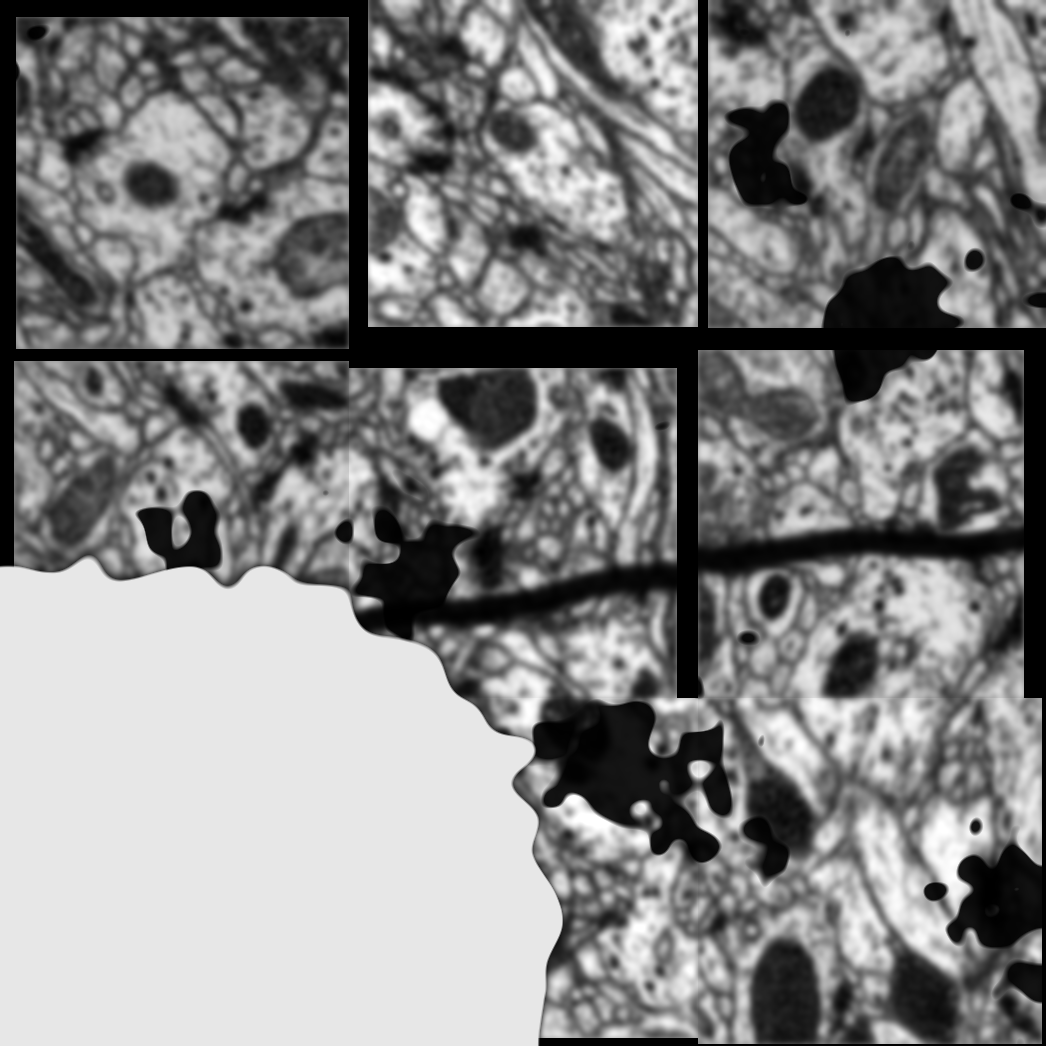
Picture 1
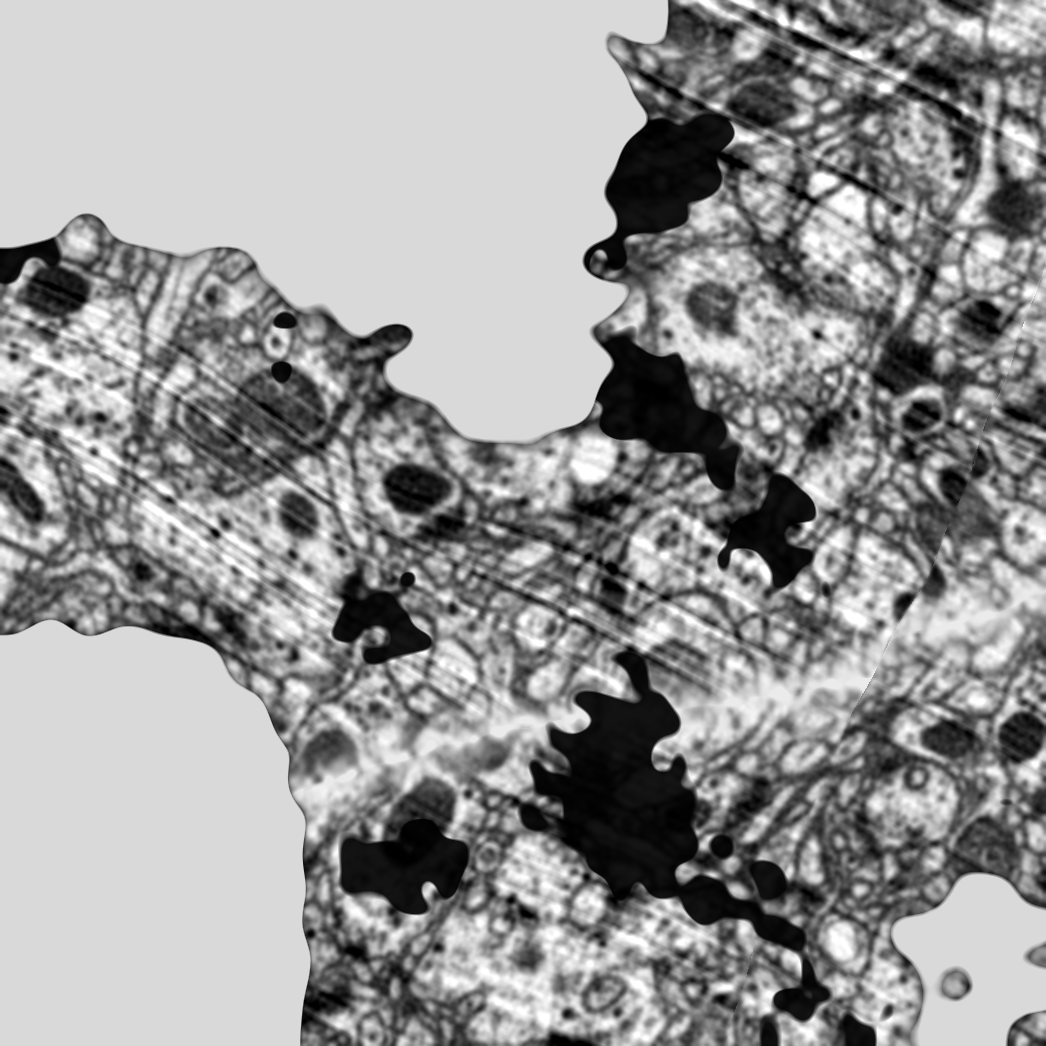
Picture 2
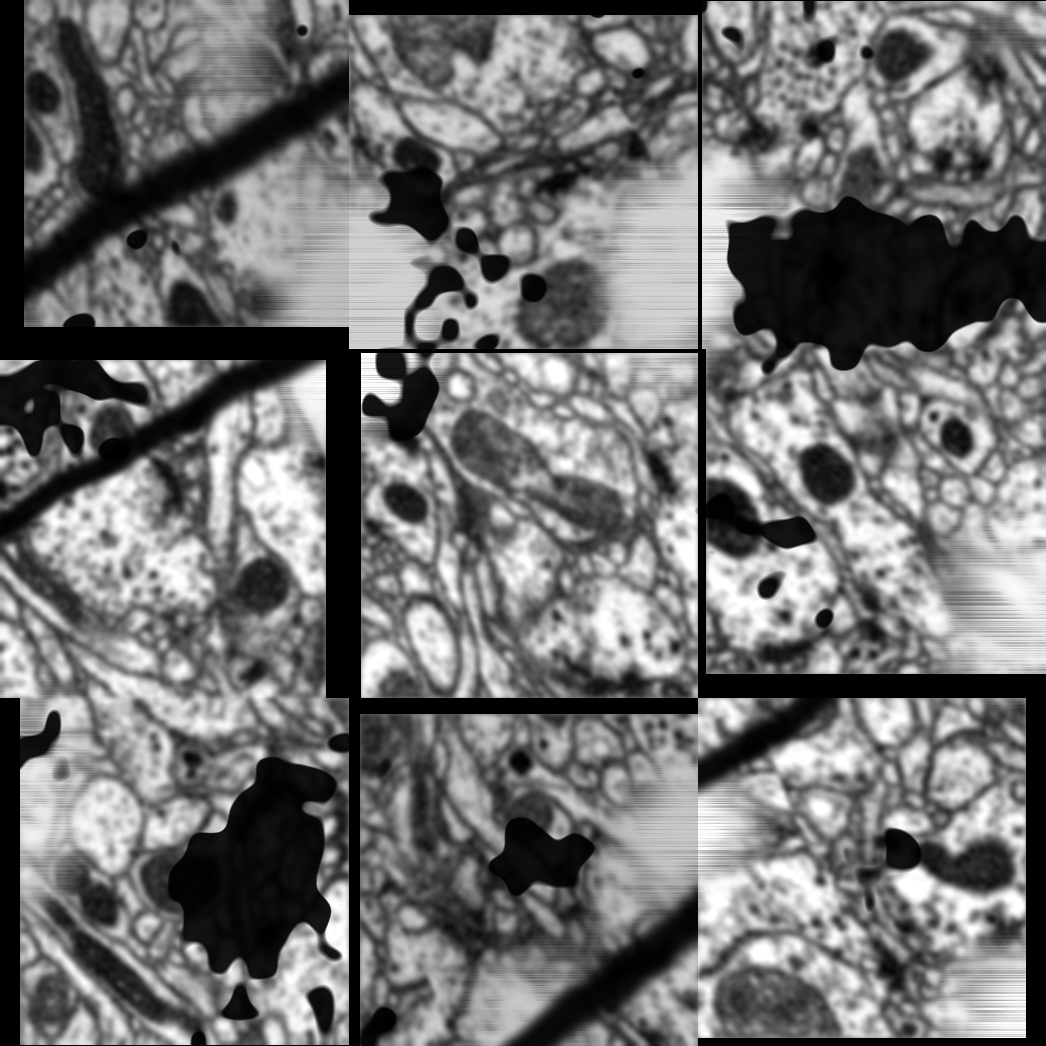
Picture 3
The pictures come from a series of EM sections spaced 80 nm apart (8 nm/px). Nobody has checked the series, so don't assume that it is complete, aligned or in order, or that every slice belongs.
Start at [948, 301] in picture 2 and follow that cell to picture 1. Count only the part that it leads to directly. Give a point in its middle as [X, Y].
[54, 171]

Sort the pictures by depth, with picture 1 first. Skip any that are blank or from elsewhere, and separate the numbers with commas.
1, 3, 2

